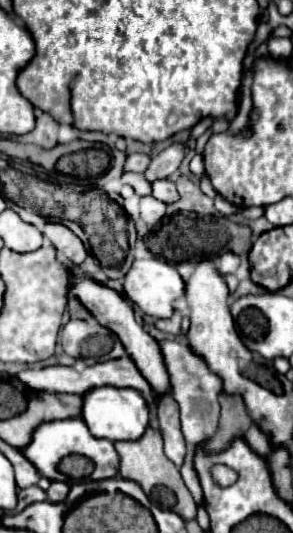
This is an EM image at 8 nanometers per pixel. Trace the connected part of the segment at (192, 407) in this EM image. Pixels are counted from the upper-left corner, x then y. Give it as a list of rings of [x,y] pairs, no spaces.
[[[169,339],[169,341],[161,343],[161,351],[163,351],[163,357],[165,357],[167,371],[171,375],[171,395],[175,397],[175,401],[179,403],[179,409],[181,409],[181,431],[185,435],[187,451],[180,473],[194,501],[200,506],[203,503],[203,492],[193,467],[193,456],[197,445],[209,441],[217,433],[219,409],[221,409],[219,401],[217,401],[217,395],[221,393],[223,383],[215,373],[211,373],[207,369],[205,361],[201,357],[197,357],[187,345]]]

